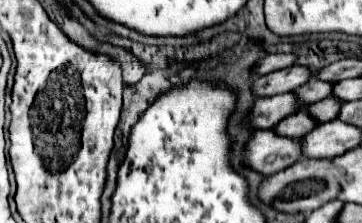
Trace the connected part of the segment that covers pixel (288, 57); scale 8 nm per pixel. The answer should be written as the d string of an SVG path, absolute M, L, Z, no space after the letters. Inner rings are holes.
M268 54L258 62L254 74L262 76L262 74L268 74L268 72L274 72L274 70L280 70L280 68L288 68L296 60L298 60L296 54Z

